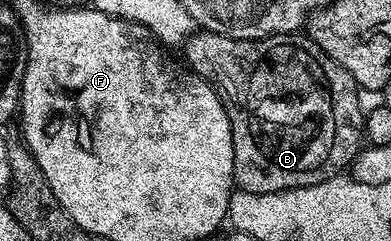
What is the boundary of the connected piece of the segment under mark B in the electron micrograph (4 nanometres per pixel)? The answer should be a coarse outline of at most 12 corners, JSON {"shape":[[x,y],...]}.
{"shape":[[200,29],[239,190],[313,187],[360,154],[354,77],[300,33]]}

